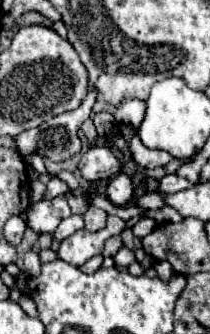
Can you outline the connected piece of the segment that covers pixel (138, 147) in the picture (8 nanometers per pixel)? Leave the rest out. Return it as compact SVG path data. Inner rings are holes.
M133 136L131 140L131 152L133 152L133 158L135 162L141 166L141 168L157 168L157 166L165 166L173 160L173 156L165 150L151 150L151 148L145 148L139 140L139 136Z

